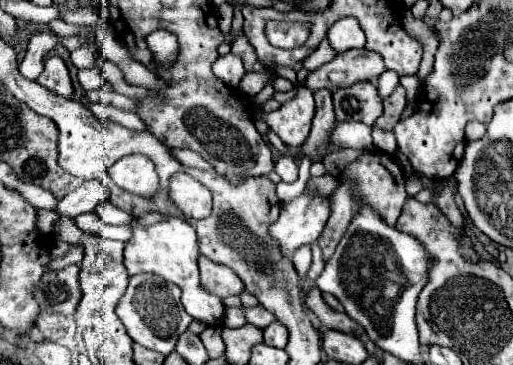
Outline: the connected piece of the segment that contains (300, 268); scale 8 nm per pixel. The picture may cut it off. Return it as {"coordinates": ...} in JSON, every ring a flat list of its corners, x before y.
{"coordinates":[[302,246,294,256,292,256,292,262,294,262,294,268,298,272,298,276,302,280,306,280,306,272,308,272,308,266,310,266,310,260,312,260,312,252,310,252,310,246]]}

